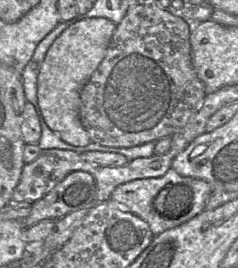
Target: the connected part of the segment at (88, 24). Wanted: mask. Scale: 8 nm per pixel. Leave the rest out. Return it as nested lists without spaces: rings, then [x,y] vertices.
[[[87,18],[69,26],[52,43],[37,78],[37,99],[47,126],[64,142],[86,146],[91,142],[79,117],[80,93],[105,57],[117,25],[106,18]]]

